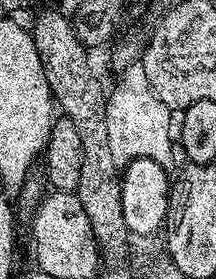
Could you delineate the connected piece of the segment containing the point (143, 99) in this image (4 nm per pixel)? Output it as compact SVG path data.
M131 64L125 76L114 90L110 89L105 104L107 140L111 156L118 164L128 164L135 158L151 158L162 164L169 164L175 154L175 142L169 139L169 107L155 96L147 80L147 72L140 64Z

